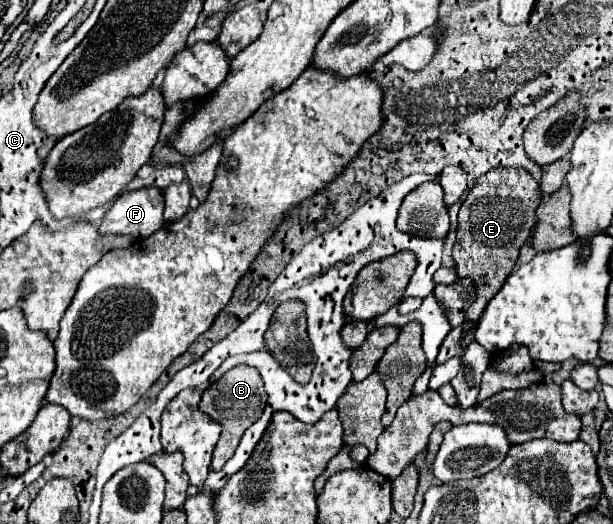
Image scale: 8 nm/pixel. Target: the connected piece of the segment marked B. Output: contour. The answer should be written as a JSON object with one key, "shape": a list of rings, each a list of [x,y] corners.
{"shape":[[[236,365],[230,371],[226,371],[218,381],[214,381],[204,393],[202,393],[202,401],[198,405],[202,409],[202,413],[206,413],[208,417],[214,417],[214,421],[220,423],[222,433],[220,433],[220,441],[214,449],[214,457],[212,457],[212,471],[220,471],[222,465],[234,455],[234,449],[238,447],[238,441],[242,437],[242,433],[262,415],[264,407],[266,407],[266,391],[264,391],[264,383],[258,375],[258,371],[250,365]]]}

